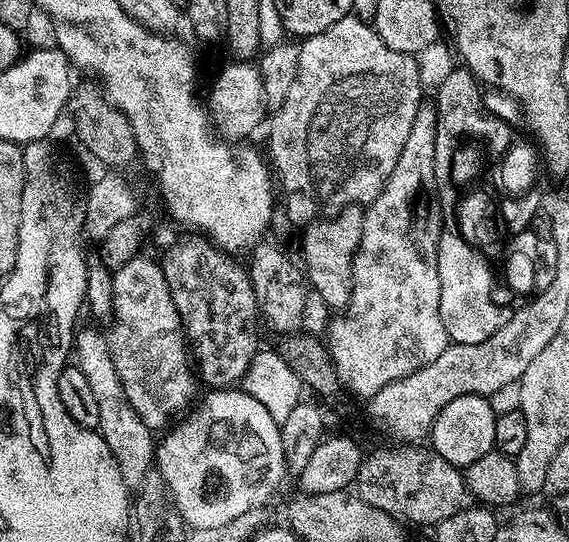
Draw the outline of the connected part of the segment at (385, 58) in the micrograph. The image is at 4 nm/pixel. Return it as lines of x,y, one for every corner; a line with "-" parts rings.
355,16
340,19
325,31
305,37
299,48
294,84
284,103
271,115
266,152
288,197
288,218
297,228
303,228
316,221
320,206
338,201
340,194
359,194
363,200
377,197
390,172
394,172
398,156
402,156
410,128
414,128
414,116
418,116
422,105
422,85
415,57
394,52
369,23

